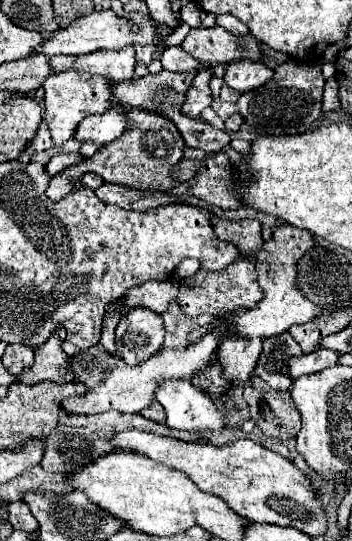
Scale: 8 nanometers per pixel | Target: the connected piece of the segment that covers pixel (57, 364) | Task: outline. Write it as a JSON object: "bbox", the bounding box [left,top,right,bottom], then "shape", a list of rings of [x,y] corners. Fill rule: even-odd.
{"bbox":[20,328,74,384],"shape":[[[58,328],[52,332],[52,336],[34,350],[34,362],[24,376],[20,376],[20,382],[24,384],[36,384],[42,380],[52,380],[52,382],[70,382],[74,376],[66,370],[66,354],[62,350],[64,342],[64,328]]]}

